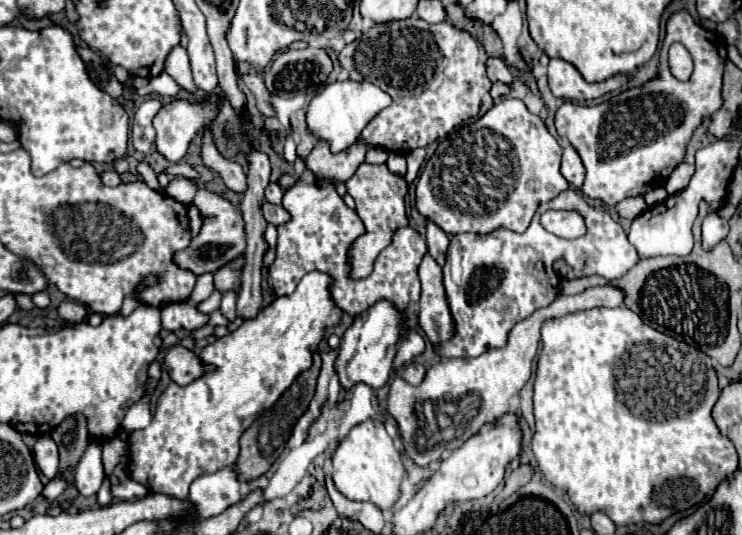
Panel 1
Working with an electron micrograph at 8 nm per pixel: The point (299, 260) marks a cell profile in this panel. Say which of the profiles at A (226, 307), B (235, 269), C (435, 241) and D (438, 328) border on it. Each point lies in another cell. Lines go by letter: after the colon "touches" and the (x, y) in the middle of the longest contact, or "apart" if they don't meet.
A: apart
B: apart
C: touches (426, 243)
D: touches (419, 278)

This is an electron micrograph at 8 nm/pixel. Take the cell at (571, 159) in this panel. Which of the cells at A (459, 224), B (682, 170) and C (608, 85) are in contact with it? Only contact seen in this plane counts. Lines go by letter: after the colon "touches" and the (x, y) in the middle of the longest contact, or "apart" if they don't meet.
A: touches (560, 169)
B: apart
C: apart

